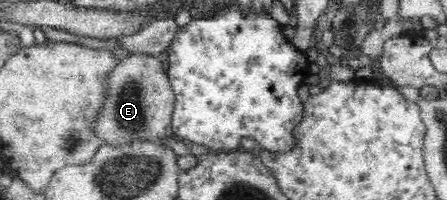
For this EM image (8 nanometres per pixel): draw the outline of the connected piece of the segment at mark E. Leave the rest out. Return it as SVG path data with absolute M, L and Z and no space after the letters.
M132 53L121 60L122 65L110 73L110 93L105 93L106 105L102 105L102 117L98 117L98 125L94 125L94 133L98 133L102 144L128 145L132 141L160 142L168 146L170 138L166 129L170 125L175 109L175 93L167 77L165 66L158 61L158 56L146 53Z

